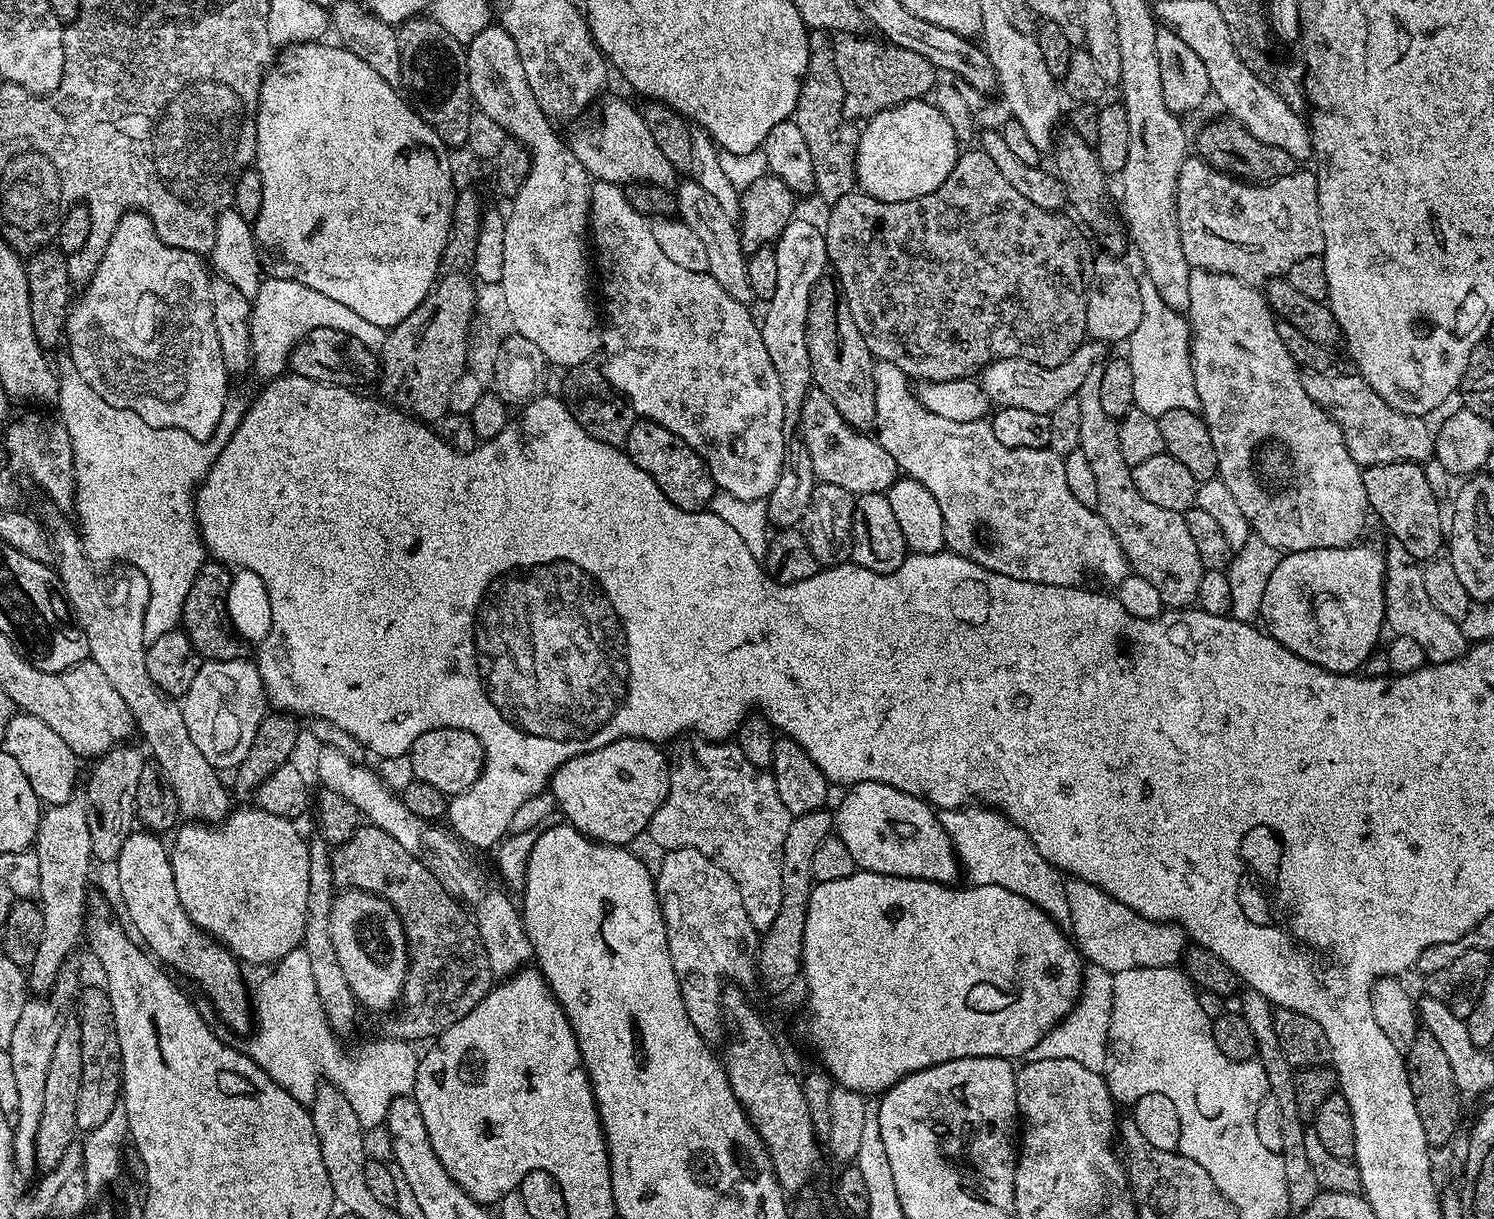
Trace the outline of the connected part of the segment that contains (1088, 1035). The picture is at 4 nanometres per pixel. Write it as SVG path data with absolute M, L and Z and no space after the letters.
M1089 963L1084 969L1084 977L1080 983L1080 999L1068 1012L1066 1022L1057 1024L1052 1031L1045 1034L1042 1042L1038 1042L1038 1046L1032 1048L1031 1059L1071 1058L1073 1062L1082 1062L1082 1066L1100 1072L1108 1057L1108 1031L1113 998L1112 974Z

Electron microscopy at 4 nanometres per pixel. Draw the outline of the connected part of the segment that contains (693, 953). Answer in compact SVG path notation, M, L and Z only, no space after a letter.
M674 848L663 853L664 861L657 867L654 872L656 882L656 897L660 903L660 913L664 919L666 926L666 938L668 939L668 949L670 950L670 962L674 962L674 974L678 978L678 990L680 991L680 1002L686 1006L686 1014L690 1014L690 1022L694 1022L694 1030L696 1035L703 1038L705 1042L712 1042L720 1035L725 1035L726 1028L722 1023L722 1009L720 1007L720 997L722 995L722 983L720 984L720 976L725 976L728 982L744 982L740 980L748 980L757 975L756 955L760 952L761 937L756 931L756 927L750 922L750 918L746 918L746 906L742 906L742 894L738 894L738 885L734 882L734 878L730 878L730 874L726 874L726 870L718 867L713 860L706 858L706 854L698 854L698 850L690 850L689 848Z

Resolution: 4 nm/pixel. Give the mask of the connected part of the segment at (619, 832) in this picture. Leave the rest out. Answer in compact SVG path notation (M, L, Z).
M622 738L618 742L610 742L610 746L602 746L598 750L590 750L586 754L578 754L578 758L570 758L552 775L550 791L556 800L556 807L562 813L563 819L576 828L590 840L598 844L614 844L617 846L631 845L631 840L642 837L648 831L648 823L662 806L668 793L670 778L669 757L665 749L650 740L638 738Z

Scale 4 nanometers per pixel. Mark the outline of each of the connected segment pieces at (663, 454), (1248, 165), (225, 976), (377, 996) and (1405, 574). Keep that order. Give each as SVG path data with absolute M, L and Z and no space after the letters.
M640 418L630 430L626 451L638 467L646 470L646 474L650 474L650 478L658 482L658 490L662 490L662 494L666 494L666 498L670 498L674 506L698 512L711 505L712 496L718 489L710 470L704 459L690 446L686 446L686 442L678 438L678 434L670 434L670 430L658 426L658 422Z
M1231 118L1223 119L1210 121L1197 136L1194 136L1195 151L1208 163L1219 167L1221 172L1227 172L1229 176L1250 182L1276 180L1279 176L1288 176L1291 172L1297 171L1298 161L1285 150L1260 142L1239 121Z
M134 830L123 843L119 858L114 862L116 884L120 887L120 900L124 903L125 914L128 915L127 923L129 925L132 923L136 927L135 935L161 965L167 966L173 973L181 972L182 975L189 976L194 983L200 984L205 998L212 1000L212 1008L221 1021L236 1020L236 1012L228 1016L228 1008L244 1008L244 1004L236 1004L236 996L250 996L249 986L244 985L244 980L240 977L241 961L237 960L224 945L201 930L186 914L186 910L182 910L182 902L178 902L178 889L174 887L169 851L159 840L161 839L155 833Z
M361 888L341 891L332 901L330 938L357 1005L372 1012L395 1009L404 995L409 958L408 935L392 903Z
M1389 544L1384 552L1384 622L1387 631L1418 642L1431 663L1445 664L1459 660L1467 653L1470 641L1460 633L1457 621L1446 618L1446 614L1442 614L1442 610L1430 602L1421 561L1415 560L1401 544Z

